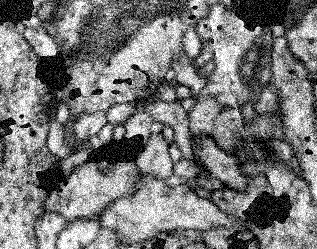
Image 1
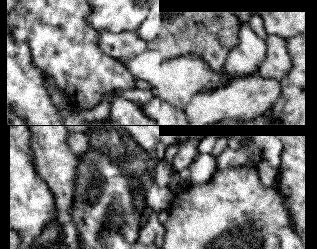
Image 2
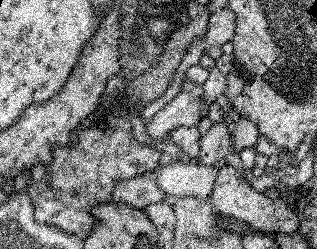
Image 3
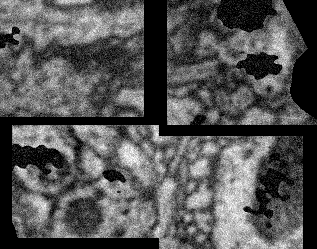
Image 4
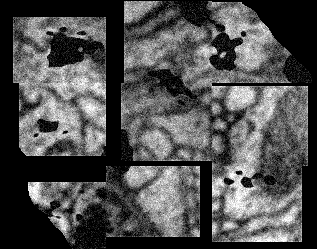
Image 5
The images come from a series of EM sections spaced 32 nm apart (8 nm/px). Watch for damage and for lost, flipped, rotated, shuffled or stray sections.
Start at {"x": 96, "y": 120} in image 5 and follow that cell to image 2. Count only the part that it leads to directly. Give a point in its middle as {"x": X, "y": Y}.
{"x": 123, "y": 46}

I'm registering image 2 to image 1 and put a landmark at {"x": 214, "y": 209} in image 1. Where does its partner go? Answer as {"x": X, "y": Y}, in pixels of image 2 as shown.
{"x": 132, "y": 69}

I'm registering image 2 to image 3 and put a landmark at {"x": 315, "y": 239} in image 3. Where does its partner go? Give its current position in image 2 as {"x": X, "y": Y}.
{"x": 298, "y": 78}

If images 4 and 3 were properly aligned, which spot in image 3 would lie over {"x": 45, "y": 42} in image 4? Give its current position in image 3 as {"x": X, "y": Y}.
{"x": 64, "y": 133}

